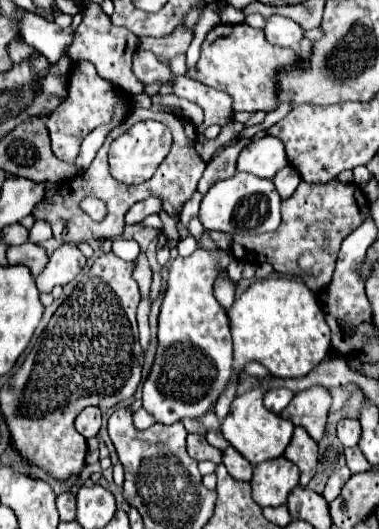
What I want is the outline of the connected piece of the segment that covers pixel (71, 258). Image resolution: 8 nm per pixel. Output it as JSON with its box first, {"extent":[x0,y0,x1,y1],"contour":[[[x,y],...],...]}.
{"extent":[35,243,85,293],"contour":[[[65,243],[55,249],[49,257],[45,271],[35,279],[41,293],[51,293],[55,285],[67,285],[73,281],[85,267],[85,257],[77,245]]]}

